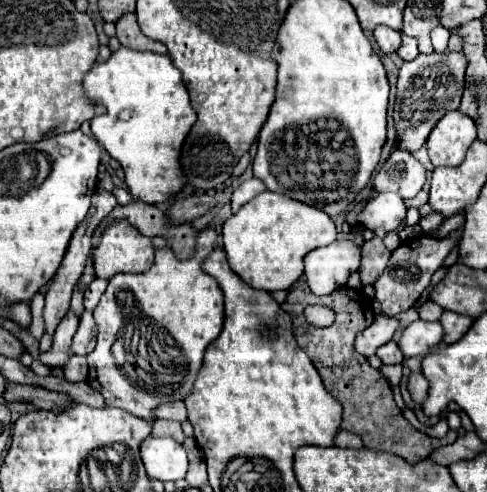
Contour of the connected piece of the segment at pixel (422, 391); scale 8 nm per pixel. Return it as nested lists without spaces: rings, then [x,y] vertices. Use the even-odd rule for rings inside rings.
[[[416,370],[416,372],[410,372],[406,388],[408,388],[410,396],[414,398],[414,402],[422,404],[422,402],[424,402],[424,398],[426,398],[426,392],[428,392],[428,380],[424,378],[424,374],[422,374],[420,370]]]

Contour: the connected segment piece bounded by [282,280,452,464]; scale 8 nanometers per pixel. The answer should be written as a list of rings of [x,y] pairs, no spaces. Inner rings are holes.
[[[298,280],[290,288],[288,300],[282,304],[282,308],[292,314],[292,330],[298,346],[310,356],[326,390],[344,406],[342,430],[362,436],[366,448],[372,448],[376,452],[396,454],[412,464],[426,460],[438,446],[446,446],[452,442],[452,434],[446,436],[444,440],[438,440],[438,438],[420,434],[416,428],[412,428],[410,422],[402,416],[400,408],[396,406],[392,398],[392,390],[388,382],[382,378],[380,370],[374,370],[368,364],[368,360],[354,350],[356,334],[362,332],[366,326],[370,326],[370,322],[374,320],[372,300],[362,290],[340,288],[328,296],[318,298],[312,294],[305,281]],[[308,304],[320,304],[320,306],[332,308],[336,314],[334,324],[328,328],[312,328],[312,332],[306,334],[308,322],[304,318],[304,308]]]

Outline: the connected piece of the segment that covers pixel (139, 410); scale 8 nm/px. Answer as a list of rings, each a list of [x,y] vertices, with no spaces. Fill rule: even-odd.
[[[200,230],[194,258],[182,262],[168,246],[158,248],[154,264],[148,272],[116,274],[108,280],[108,288],[94,308],[98,344],[94,352],[88,354],[88,384],[104,396],[106,406],[128,410],[130,414],[152,424],[156,420],[154,410],[158,406],[186,400],[192,394],[204,350],[212,340],[216,340],[224,324],[222,290],[218,282],[202,270],[206,254],[216,248],[216,238],[214,230]],[[124,326],[138,334],[138,356],[140,348],[162,348],[162,358],[156,356],[146,360],[140,356],[138,368],[134,368],[132,376],[122,372],[112,356],[112,344]]]

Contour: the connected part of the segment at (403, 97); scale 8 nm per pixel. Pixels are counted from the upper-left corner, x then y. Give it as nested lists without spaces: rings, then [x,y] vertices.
[[[432,52],[420,54],[412,62],[404,62],[396,82],[396,104],[394,104],[394,126],[396,126],[396,146],[404,152],[418,152],[428,140],[432,128],[438,120],[452,110],[458,110],[464,92],[464,74],[468,58],[464,52]]]

